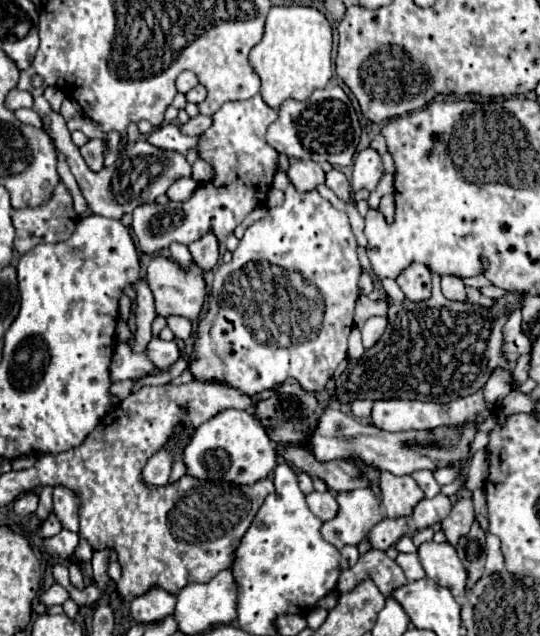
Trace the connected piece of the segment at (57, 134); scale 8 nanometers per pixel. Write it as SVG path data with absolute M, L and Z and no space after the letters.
M44 96L34 98L34 106L32 110L44 120L44 130L50 134L50 138L54 140L58 152L66 158L70 172L74 174L86 202L90 204L94 214L106 216L106 218L122 218L122 214L132 212L136 206L140 204L150 204L154 202L160 194L166 194L166 190L170 188L172 182L176 182L182 176L190 176L190 164L186 160L186 156L182 156L180 152L170 152L170 150L162 150L156 148L152 144L148 144L146 140L138 140L130 146L126 146L120 166L108 166L102 168L100 172L92 172L86 162L80 156L78 146L70 140L70 132L66 128L66 120L54 112L48 104L48 100Z

